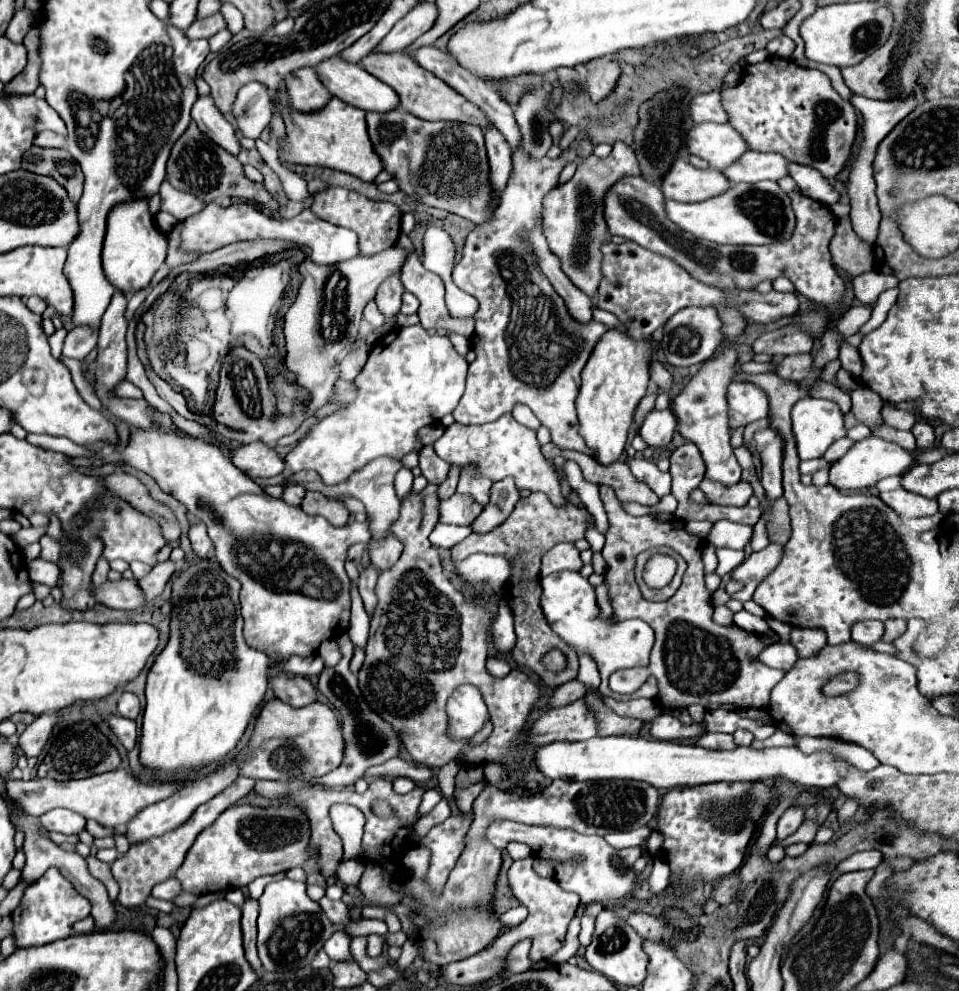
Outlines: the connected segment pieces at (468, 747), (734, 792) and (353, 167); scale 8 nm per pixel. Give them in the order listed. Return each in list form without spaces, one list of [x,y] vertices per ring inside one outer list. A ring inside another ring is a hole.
[[[427,485],[421,493],[417,493],[417,497],[401,499],[403,513],[399,513],[399,519],[391,525],[391,533],[403,543],[403,555],[393,567],[379,573],[379,581],[377,581],[379,605],[377,605],[377,615],[373,615],[371,619],[369,641],[365,645],[365,663],[357,673],[359,689],[367,699],[369,707],[399,733],[399,739],[403,741],[405,749],[409,751],[415,763],[421,763],[431,769],[439,769],[445,763],[459,757],[461,763],[469,763],[469,765],[483,765],[489,761],[497,761],[511,769],[519,769],[521,755],[517,751],[517,743],[521,733],[525,731],[533,707],[541,699],[541,687],[521,669],[511,669],[509,675],[501,679],[489,675],[489,671],[485,669],[485,661],[491,649],[489,627],[497,615],[497,609],[491,609],[485,597],[467,599],[461,591],[453,587],[449,577],[443,575],[439,553],[429,543],[429,533],[437,523],[439,499],[435,499],[435,493],[437,487]],[[465,683],[475,685],[481,691],[493,721],[493,733],[479,745],[471,745],[469,739],[447,737],[449,717],[445,705],[451,693]]]
[[[709,783],[667,791],[659,807],[657,825],[665,835],[663,857],[671,871],[691,887],[697,881],[717,881],[735,873],[743,863],[749,841],[775,799],[777,793],[765,783]]]
[[[331,97],[329,103],[317,111],[297,111],[291,107],[281,107],[281,115],[285,121],[285,137],[279,139],[279,159],[287,161],[287,163],[295,163],[295,165],[317,165],[317,167],[329,167],[329,169],[337,169],[337,171],[345,171],[351,173],[363,181],[373,181],[377,177],[377,173],[383,169],[381,161],[377,159],[375,151],[371,149],[371,141],[367,135],[367,123],[365,123],[365,111],[351,107],[347,103],[343,103],[337,97]]]

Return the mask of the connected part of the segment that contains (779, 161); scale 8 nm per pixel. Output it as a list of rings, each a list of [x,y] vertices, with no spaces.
[[[747,151],[739,163],[727,167],[723,173],[733,183],[759,183],[763,179],[779,181],[789,175],[789,161],[779,153]]]

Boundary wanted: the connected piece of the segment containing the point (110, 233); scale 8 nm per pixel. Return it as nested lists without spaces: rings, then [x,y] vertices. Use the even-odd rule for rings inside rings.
[[[137,197],[117,203],[107,217],[107,235],[103,243],[103,267],[105,277],[119,291],[139,291],[149,285],[151,277],[165,263],[167,237],[155,227],[155,219],[149,211],[149,199]]]

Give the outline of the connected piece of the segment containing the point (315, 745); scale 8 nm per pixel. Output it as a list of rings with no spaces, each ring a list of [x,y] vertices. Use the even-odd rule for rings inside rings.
[[[273,699],[269,703],[265,703],[261,715],[257,717],[255,733],[253,733],[247,749],[243,751],[243,755],[245,753],[249,753],[251,757],[241,765],[241,775],[251,775],[253,779],[281,781],[281,779],[293,779],[293,777],[319,777],[319,775],[327,775],[329,771],[333,771],[341,765],[343,753],[345,753],[345,741],[343,741],[341,723],[337,721],[337,715],[329,705],[311,703],[309,707],[293,709],[287,703]]]

